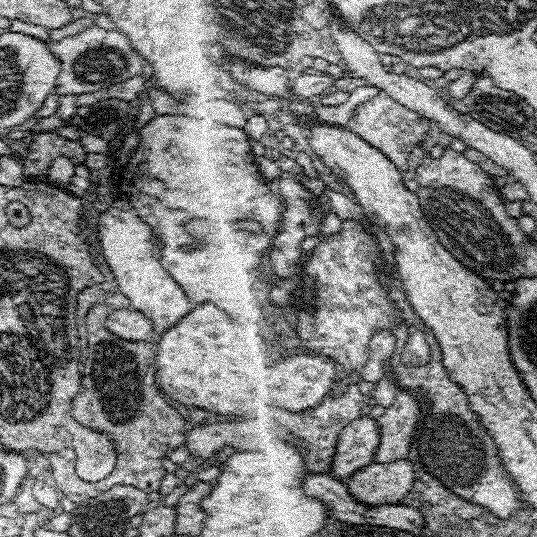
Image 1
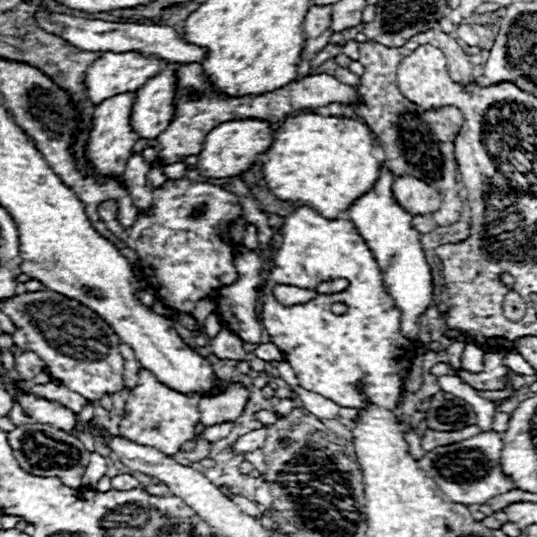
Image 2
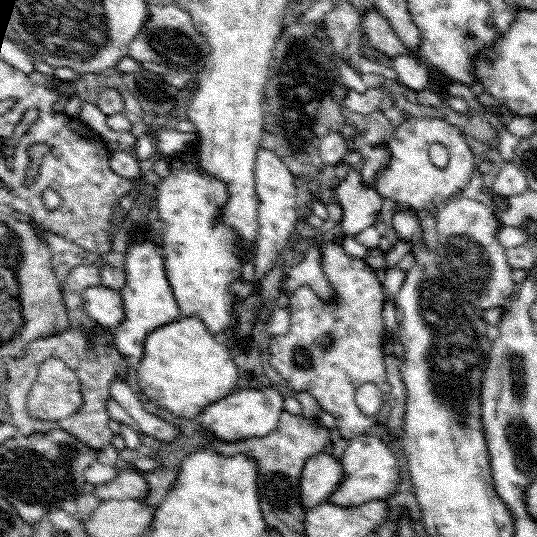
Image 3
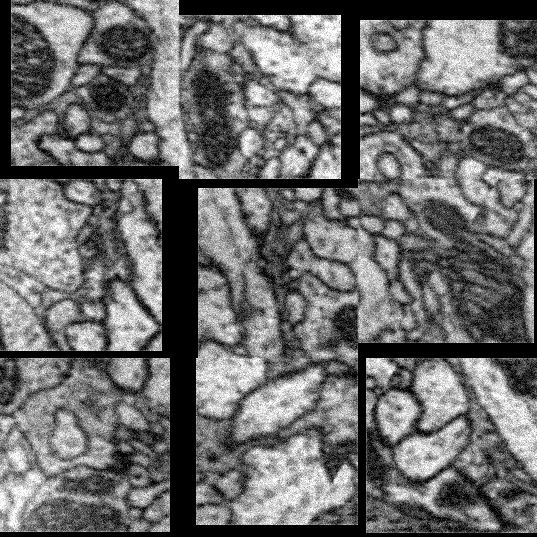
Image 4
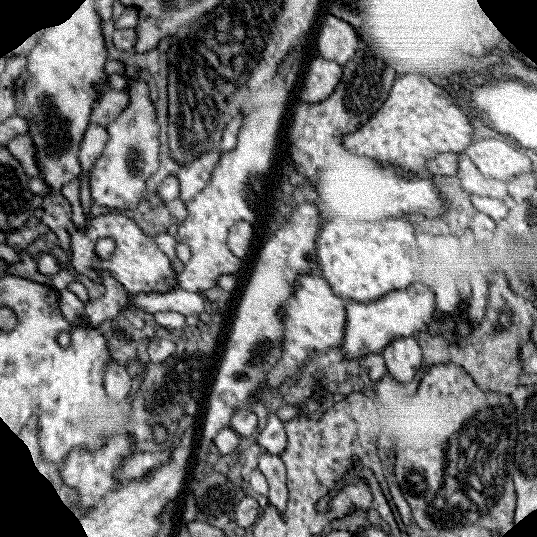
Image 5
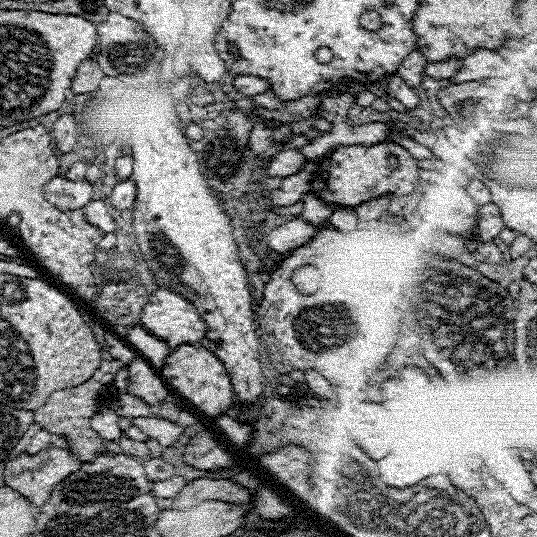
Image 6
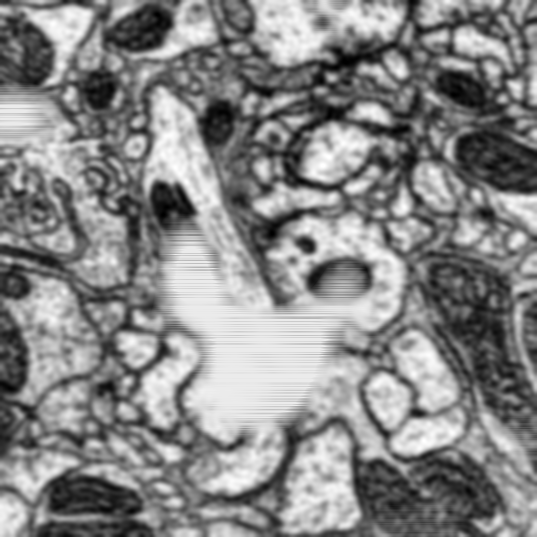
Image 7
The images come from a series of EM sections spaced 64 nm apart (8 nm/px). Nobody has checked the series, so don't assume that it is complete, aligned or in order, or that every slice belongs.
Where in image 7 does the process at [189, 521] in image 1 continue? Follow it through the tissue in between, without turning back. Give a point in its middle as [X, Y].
[269, 501]

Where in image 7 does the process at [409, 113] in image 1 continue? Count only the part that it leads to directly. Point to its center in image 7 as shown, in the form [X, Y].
[327, 155]

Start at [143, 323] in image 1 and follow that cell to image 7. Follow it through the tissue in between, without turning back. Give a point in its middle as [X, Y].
[138, 348]

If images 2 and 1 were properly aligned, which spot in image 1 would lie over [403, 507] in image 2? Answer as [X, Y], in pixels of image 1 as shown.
[170, 18]

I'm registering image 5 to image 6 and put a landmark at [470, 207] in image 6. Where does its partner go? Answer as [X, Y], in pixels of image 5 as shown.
[116, 137]

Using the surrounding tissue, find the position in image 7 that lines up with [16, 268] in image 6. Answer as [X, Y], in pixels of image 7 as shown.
[22, 264]

